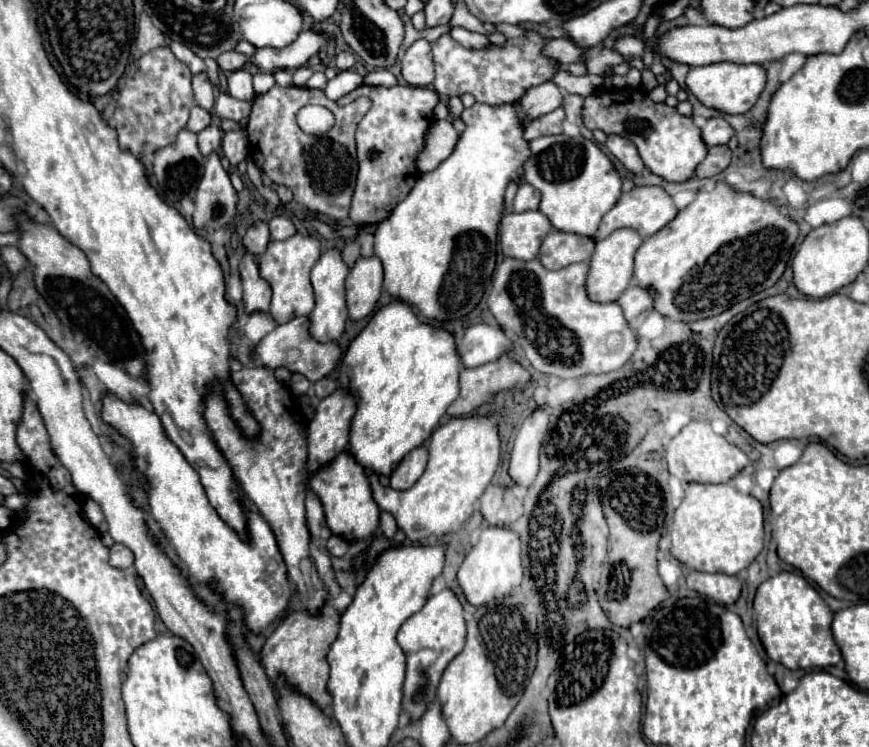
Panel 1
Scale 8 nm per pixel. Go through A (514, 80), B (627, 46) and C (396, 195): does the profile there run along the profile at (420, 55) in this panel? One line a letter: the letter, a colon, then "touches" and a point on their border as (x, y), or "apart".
A: touches (433, 63)
B: apart
C: touches (418, 86)

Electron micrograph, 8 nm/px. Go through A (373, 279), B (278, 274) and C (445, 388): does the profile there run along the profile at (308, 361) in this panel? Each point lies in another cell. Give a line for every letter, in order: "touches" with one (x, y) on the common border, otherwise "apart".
A: apart
B: touches (292, 319)
C: touches (341, 360)

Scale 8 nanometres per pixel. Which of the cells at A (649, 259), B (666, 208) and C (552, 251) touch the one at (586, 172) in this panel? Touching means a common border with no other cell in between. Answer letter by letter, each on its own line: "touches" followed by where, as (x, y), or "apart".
A: apart
B: touches (606, 213)
C: touches (573, 232)

